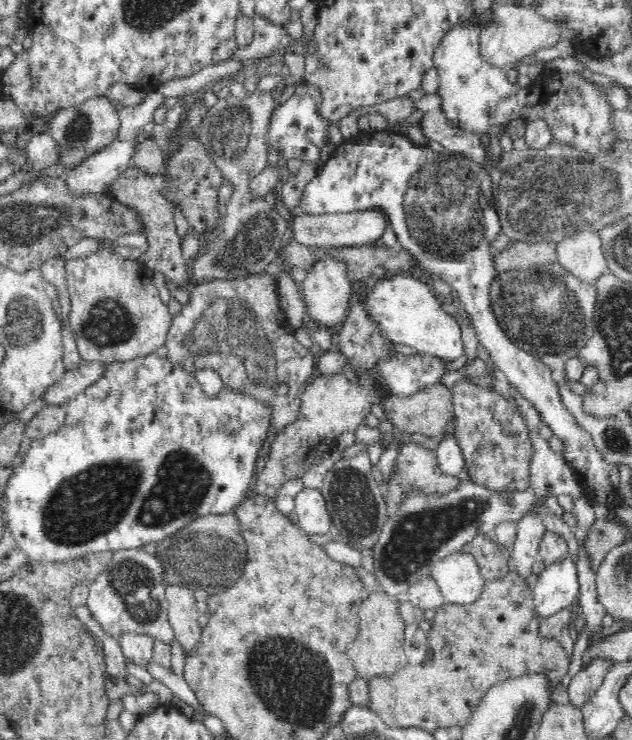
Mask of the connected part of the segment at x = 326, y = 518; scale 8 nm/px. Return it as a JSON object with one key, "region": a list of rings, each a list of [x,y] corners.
{"region":[[[302,487],[294,497],[294,510],[298,524],[310,534],[333,532],[326,500],[319,488]]]}

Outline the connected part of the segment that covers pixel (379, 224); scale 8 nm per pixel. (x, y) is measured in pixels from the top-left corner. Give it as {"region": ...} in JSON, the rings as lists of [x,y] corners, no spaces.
{"region":[[[378,211],[356,212],[350,215],[299,215],[292,220],[293,239],[302,246],[314,248],[349,247],[363,244],[377,244],[388,228],[388,221]]]}

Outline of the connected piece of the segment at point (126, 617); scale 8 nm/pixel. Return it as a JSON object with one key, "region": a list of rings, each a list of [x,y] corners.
{"region":[[[142,548],[113,552],[106,568],[89,582],[86,600],[86,608],[100,624],[104,634],[116,640],[126,634],[147,635],[162,640],[168,646],[175,644],[174,632],[168,620],[164,566],[159,555],[148,554]]]}

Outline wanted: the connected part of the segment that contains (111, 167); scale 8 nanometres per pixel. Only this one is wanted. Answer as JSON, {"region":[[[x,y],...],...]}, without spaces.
{"region":[[[139,132],[134,139],[112,141],[80,167],[66,173],[64,182],[77,196],[102,193],[106,184],[124,177],[132,167],[135,149],[143,140],[153,140],[153,137]]]}

